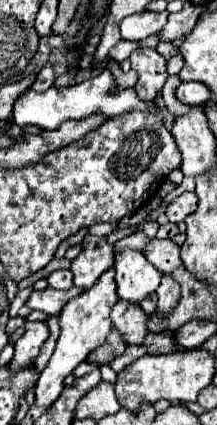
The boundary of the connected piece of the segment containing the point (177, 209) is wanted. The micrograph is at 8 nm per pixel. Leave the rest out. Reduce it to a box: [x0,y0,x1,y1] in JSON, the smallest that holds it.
[166,191,197,223]

